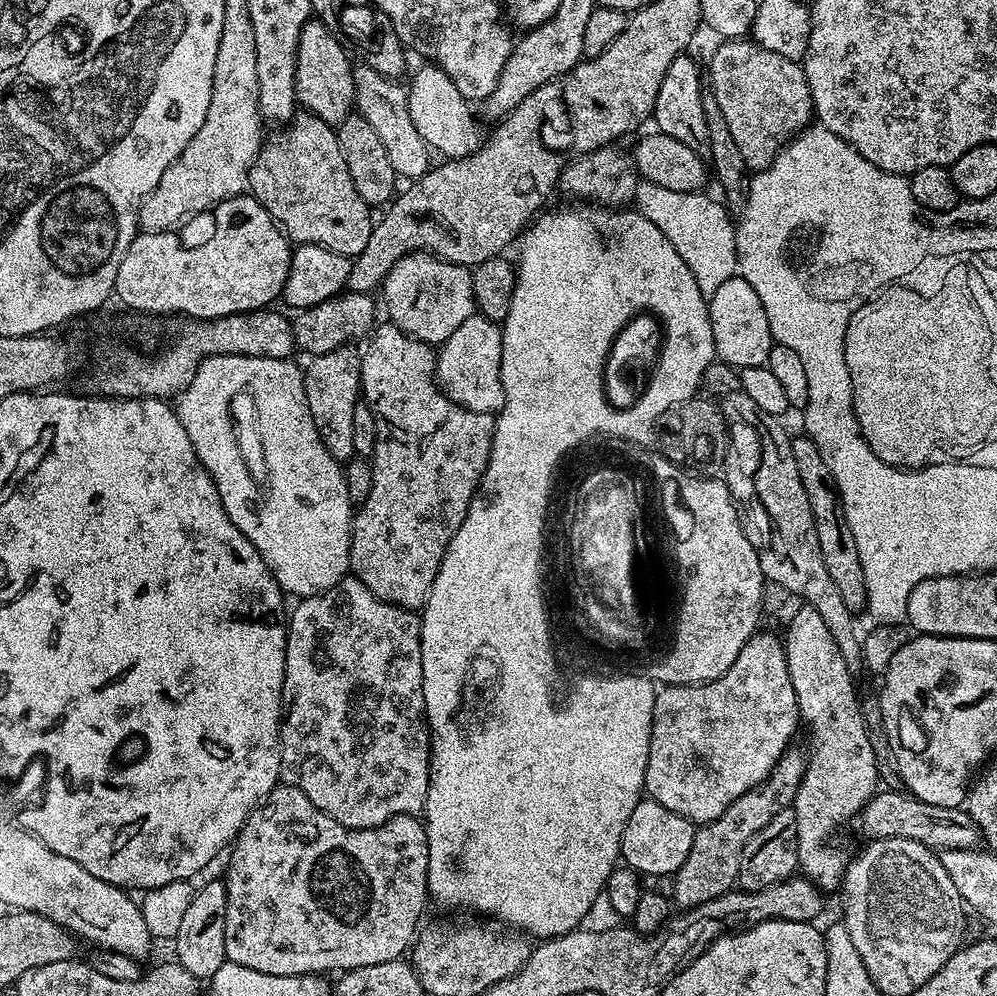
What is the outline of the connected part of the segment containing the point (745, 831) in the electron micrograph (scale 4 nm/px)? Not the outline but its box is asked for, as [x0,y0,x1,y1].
[671,746,805,909]

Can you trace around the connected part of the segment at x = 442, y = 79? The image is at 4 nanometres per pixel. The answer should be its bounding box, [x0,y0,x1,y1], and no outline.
[407,62,482,158]

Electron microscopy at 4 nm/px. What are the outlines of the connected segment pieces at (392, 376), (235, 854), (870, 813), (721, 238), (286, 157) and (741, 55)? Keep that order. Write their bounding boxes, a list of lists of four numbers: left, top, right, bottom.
[[350,322,496,610],[222,782,430,976],[860,790,981,850],[635,186,736,298],[247,110,374,258],[706,39,813,173]]

